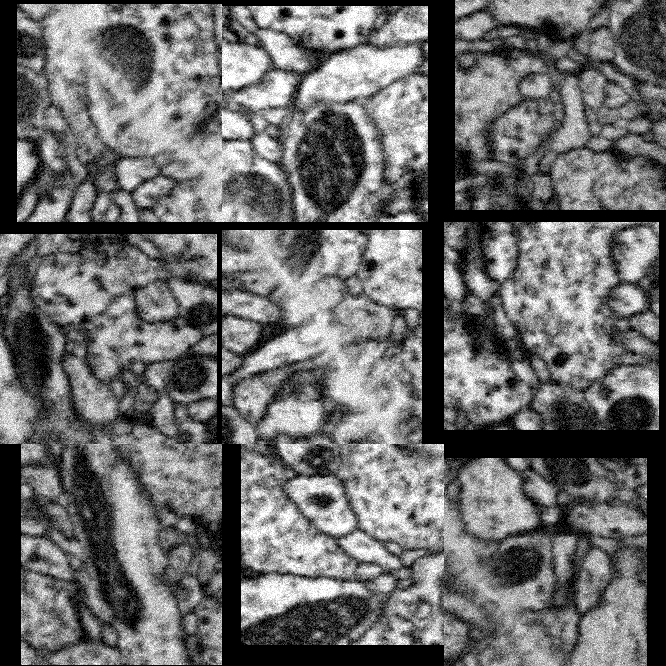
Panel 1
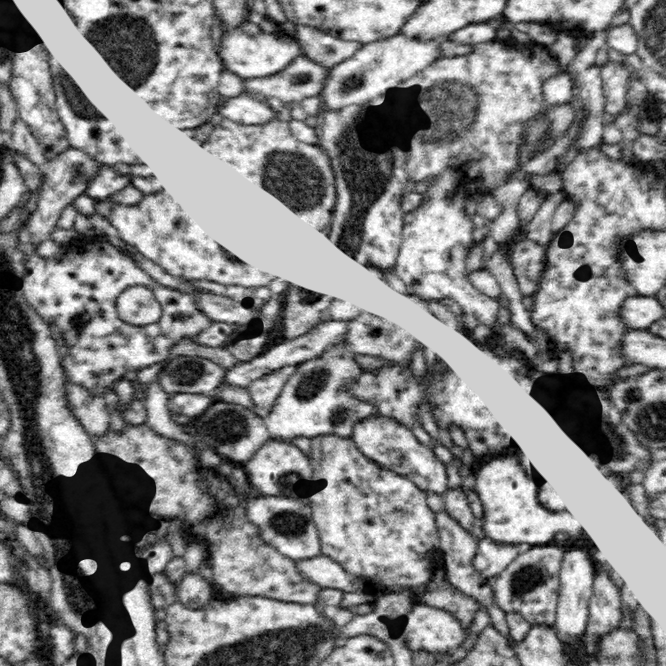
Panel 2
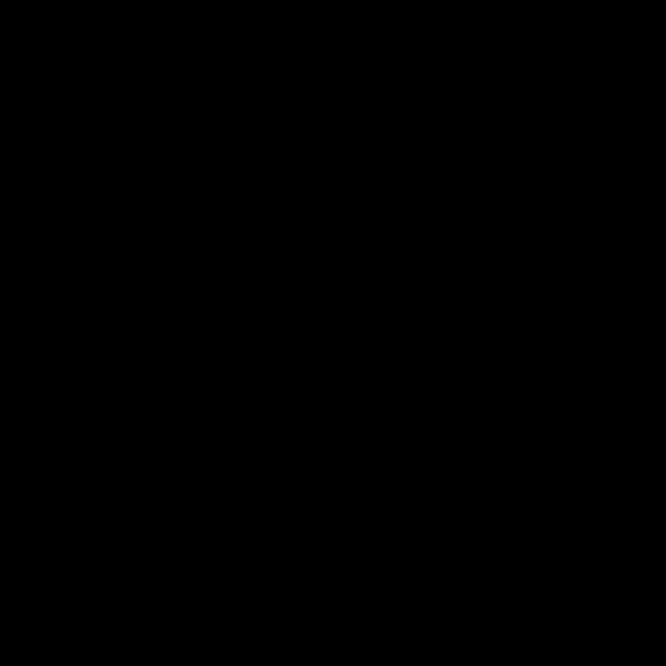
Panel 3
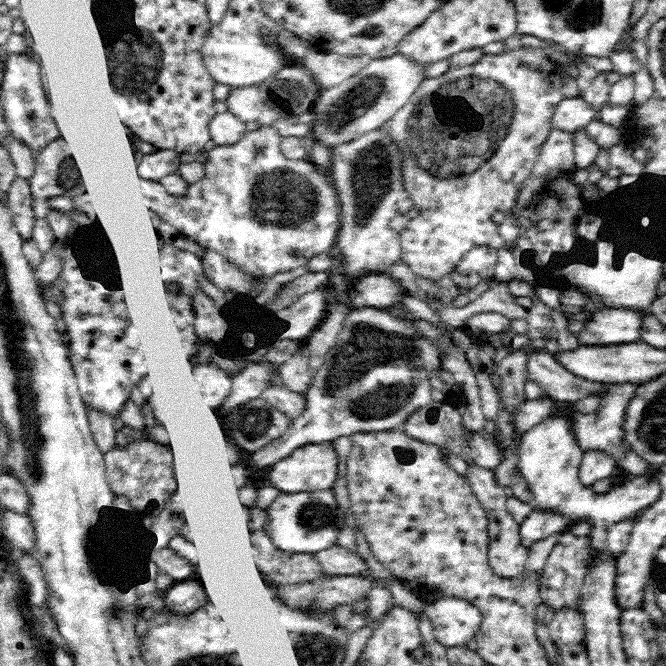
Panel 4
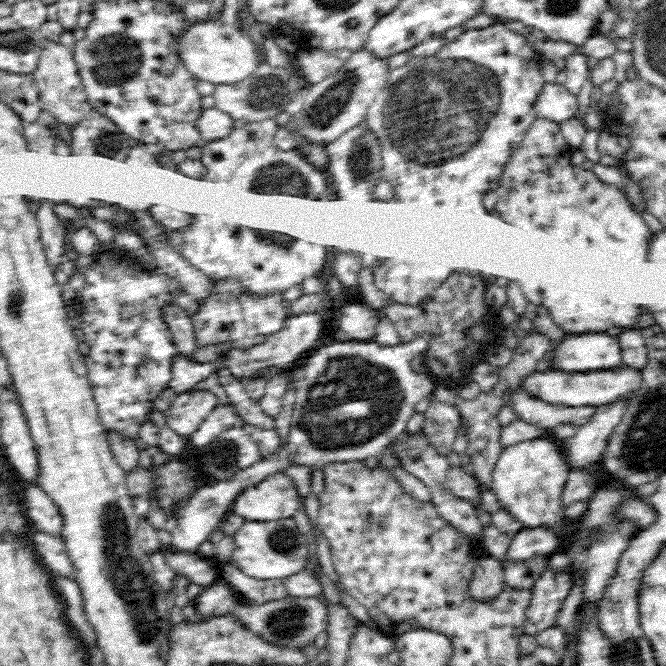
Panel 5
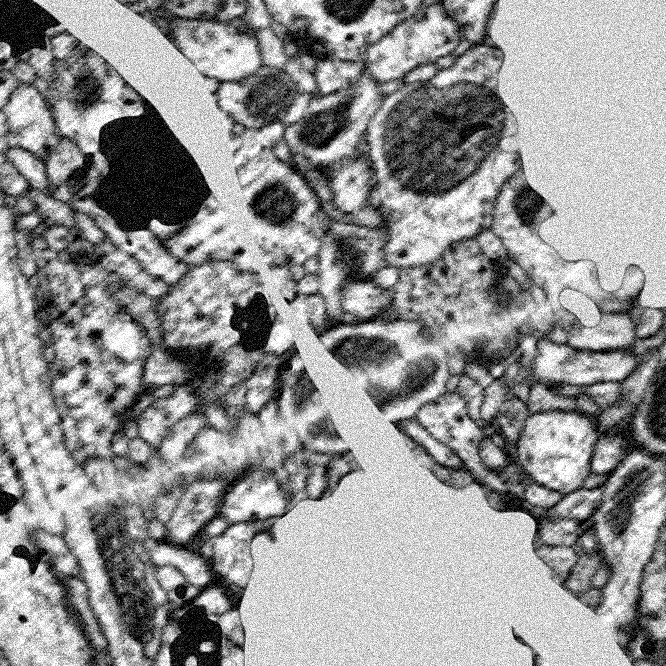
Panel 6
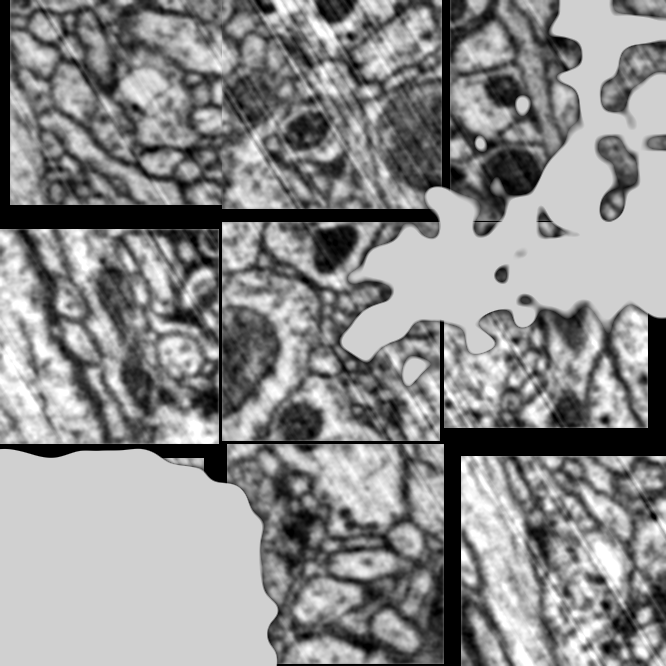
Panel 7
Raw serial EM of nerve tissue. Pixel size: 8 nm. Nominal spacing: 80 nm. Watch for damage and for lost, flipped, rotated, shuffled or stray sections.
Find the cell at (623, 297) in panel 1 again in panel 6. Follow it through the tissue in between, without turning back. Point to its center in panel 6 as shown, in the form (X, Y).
(604, 332)

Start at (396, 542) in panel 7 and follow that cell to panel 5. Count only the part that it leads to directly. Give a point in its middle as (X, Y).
(634, 353)

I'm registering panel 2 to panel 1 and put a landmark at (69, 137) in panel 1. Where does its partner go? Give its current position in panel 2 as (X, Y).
(35, 141)

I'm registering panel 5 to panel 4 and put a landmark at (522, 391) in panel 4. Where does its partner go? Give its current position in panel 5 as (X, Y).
(496, 418)

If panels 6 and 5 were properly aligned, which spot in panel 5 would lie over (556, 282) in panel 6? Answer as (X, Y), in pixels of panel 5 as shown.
(554, 302)

